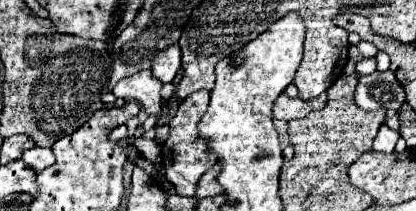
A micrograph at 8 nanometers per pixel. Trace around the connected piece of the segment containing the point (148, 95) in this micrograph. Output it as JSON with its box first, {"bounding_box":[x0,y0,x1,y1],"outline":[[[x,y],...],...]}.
{"bounding_box":[112,69,162,113],"outline":[[[148,69],[121,79],[112,92],[117,98],[140,103],[146,109],[146,113],[158,113],[162,109],[160,89],[162,89],[162,81],[154,79],[152,71]]]}

